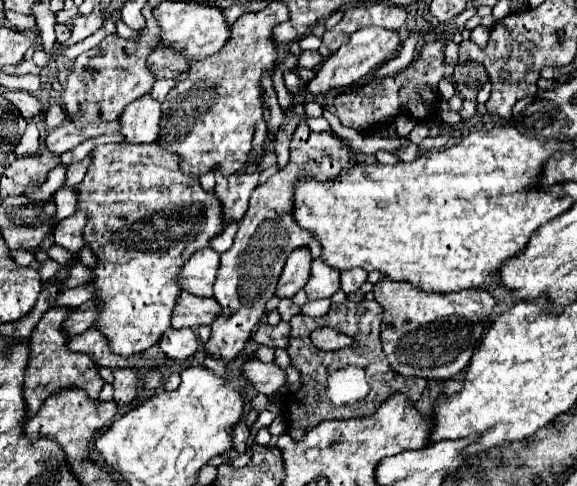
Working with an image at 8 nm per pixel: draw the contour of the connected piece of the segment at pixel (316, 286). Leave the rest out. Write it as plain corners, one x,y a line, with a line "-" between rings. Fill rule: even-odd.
315,258
311,264
311,278
309,282
293,296
293,302
297,306
303,306
309,300
317,300
317,298
331,298
339,288
341,272
339,270
331,270
331,266
325,266
325,262
321,258

